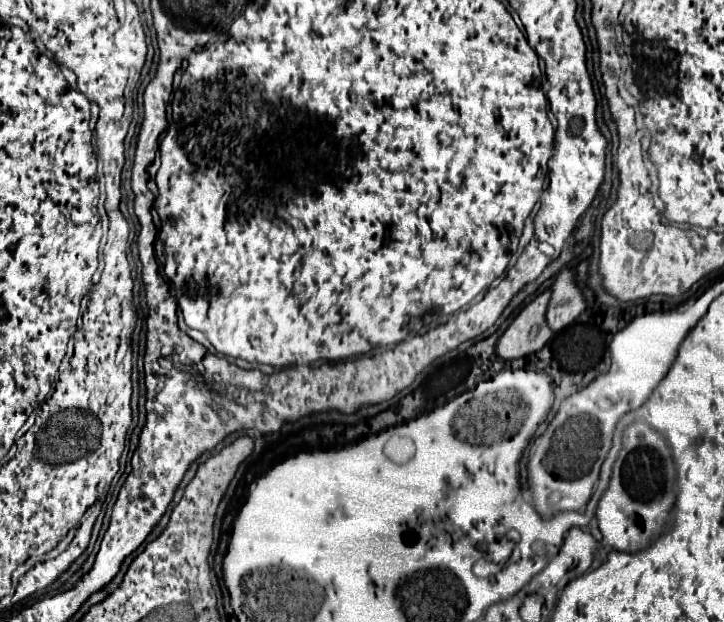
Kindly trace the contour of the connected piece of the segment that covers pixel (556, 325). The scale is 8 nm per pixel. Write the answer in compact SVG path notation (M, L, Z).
M561 269L551 285L551 299L547 305L545 321L547 327L557 333L571 325L585 309L585 299L573 281L571 269Z

